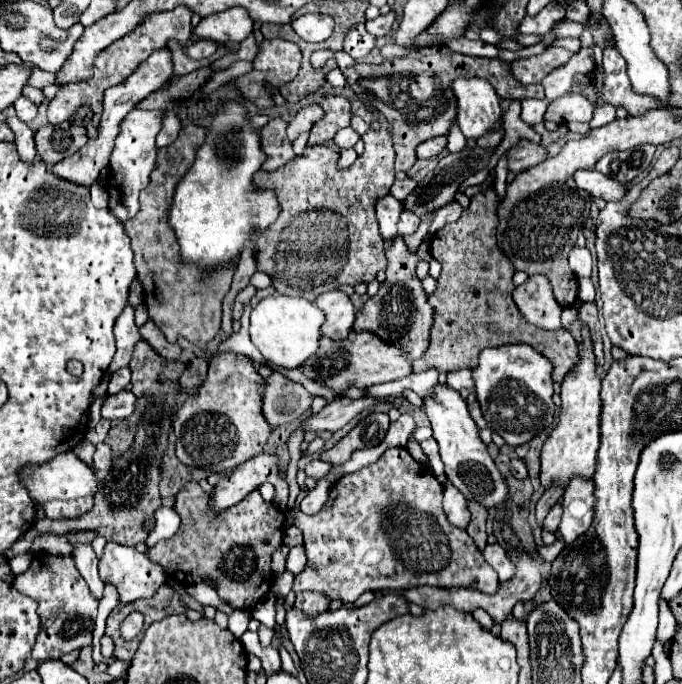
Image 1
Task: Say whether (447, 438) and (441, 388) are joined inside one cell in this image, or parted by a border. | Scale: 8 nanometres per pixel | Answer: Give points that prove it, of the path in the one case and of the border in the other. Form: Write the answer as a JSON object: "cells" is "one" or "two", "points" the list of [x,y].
{"cells":"one","points":[[453,411]]}

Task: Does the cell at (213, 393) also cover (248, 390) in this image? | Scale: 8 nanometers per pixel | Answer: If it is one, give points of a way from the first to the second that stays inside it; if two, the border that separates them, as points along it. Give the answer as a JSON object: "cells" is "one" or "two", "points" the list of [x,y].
{"cells":"one","points":[[231,381]]}

